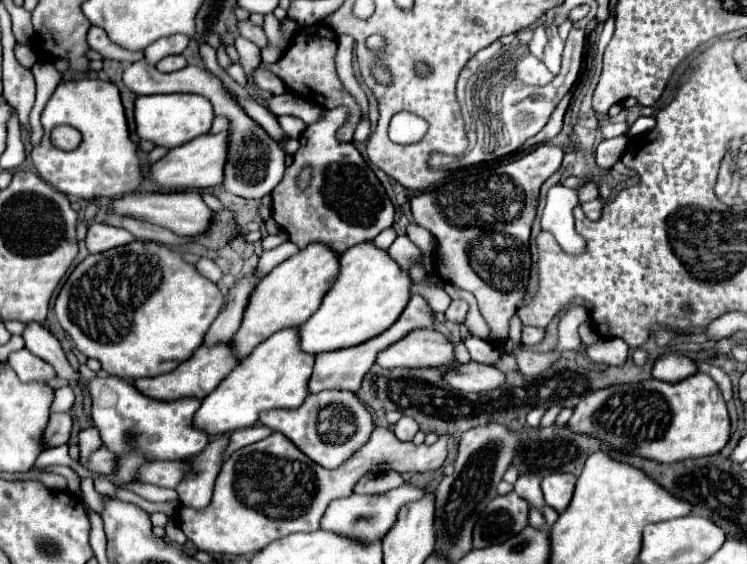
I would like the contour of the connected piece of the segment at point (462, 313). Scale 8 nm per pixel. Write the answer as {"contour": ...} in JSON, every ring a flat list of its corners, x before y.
{"contour":[[452,300,450,308,446,310,446,318,450,322,456,322,456,324,462,324,464,318,466,318,466,312,468,312,468,304,464,300]]}

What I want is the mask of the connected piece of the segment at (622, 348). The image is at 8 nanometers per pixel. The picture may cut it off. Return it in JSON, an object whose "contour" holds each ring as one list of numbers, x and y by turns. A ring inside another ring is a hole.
{"contour":[[608,338,608,340,598,340,596,344,592,344,590,348,590,358,596,364,606,364,606,366,620,366,624,364,626,356,628,356,628,346,624,344,624,340,618,338]]}

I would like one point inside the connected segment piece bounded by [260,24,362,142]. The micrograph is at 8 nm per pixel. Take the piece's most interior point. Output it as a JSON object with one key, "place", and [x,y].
{"place":[308,67]}

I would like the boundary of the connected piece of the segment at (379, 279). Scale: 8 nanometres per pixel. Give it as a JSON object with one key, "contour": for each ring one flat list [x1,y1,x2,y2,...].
{"contour":[[372,242,358,244,340,254,340,272,324,294,320,308,298,328,300,350,308,354,334,352,364,344,378,336,396,322,410,296,410,276,398,268,384,250,378,250]]}

